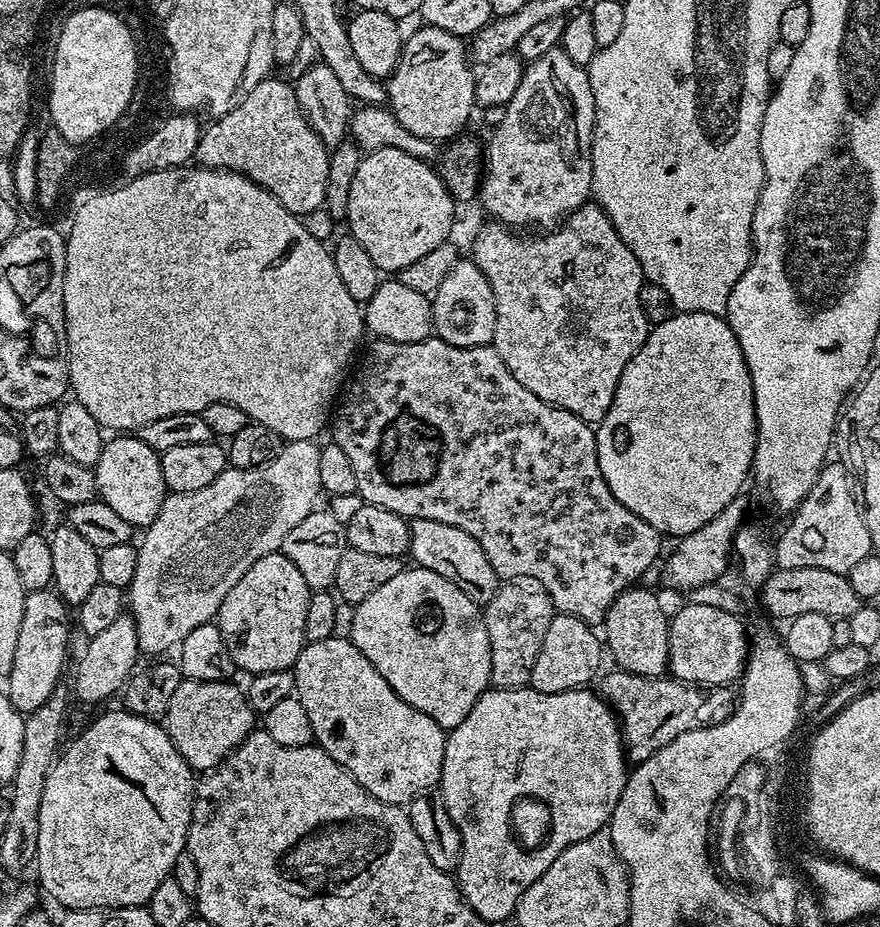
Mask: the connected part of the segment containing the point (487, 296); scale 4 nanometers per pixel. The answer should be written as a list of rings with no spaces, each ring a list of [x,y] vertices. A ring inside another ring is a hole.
[[[471,258],[457,259],[454,270],[446,274],[442,286],[432,293],[432,327],[439,339],[450,346],[473,348],[483,344],[491,345],[496,329],[496,311],[494,310],[494,290],[486,282],[486,274],[478,270]]]

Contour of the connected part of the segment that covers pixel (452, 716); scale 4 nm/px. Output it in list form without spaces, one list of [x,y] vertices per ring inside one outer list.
[[[405,566],[401,572],[394,574],[394,578],[390,578],[390,582],[378,586],[378,590],[374,590],[374,594],[370,594],[370,598],[355,605],[355,610],[350,639],[354,646],[358,646],[358,650],[362,650],[362,654],[366,654],[366,658],[370,658],[370,666],[374,666],[374,670],[378,670],[378,674],[382,674],[382,678],[386,678],[386,682],[395,690],[398,698],[410,702],[410,706],[414,706],[414,710],[422,710],[422,714],[430,714],[430,718],[434,718],[434,722],[438,722],[438,726],[442,729],[457,728],[462,722],[462,718],[466,718],[466,714],[470,714],[474,702],[478,702],[478,698],[490,687],[490,662],[492,661],[490,658],[490,634],[486,634],[486,622],[481,605],[475,604],[470,597],[462,594],[462,590],[458,590],[458,586],[454,586],[454,582],[450,582],[450,578],[442,578],[442,574],[434,574],[434,570],[426,570],[419,566]]]

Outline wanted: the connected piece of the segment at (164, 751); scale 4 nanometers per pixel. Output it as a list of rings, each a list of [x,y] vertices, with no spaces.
[[[127,710],[104,712],[89,728],[84,728],[57,755],[56,763],[48,771],[46,786],[42,790],[42,802],[38,810],[38,838],[36,839],[36,859],[34,869],[40,884],[61,904],[64,910],[95,908],[138,908],[147,905],[150,894],[158,890],[158,882],[169,879],[178,854],[186,851],[188,827],[192,817],[192,798],[194,795],[194,772],[188,763],[178,754],[174,742],[168,737],[167,728],[155,720],[147,720]]]

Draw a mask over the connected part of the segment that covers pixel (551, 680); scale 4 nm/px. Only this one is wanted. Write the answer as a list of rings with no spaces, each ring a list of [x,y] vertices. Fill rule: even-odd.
[[[553,616],[546,629],[546,638],[542,638],[542,650],[538,650],[534,670],[530,670],[530,687],[542,694],[562,694],[566,690],[591,685],[600,668],[600,652],[602,656],[601,637],[592,632],[595,632],[593,625],[576,616]]]

